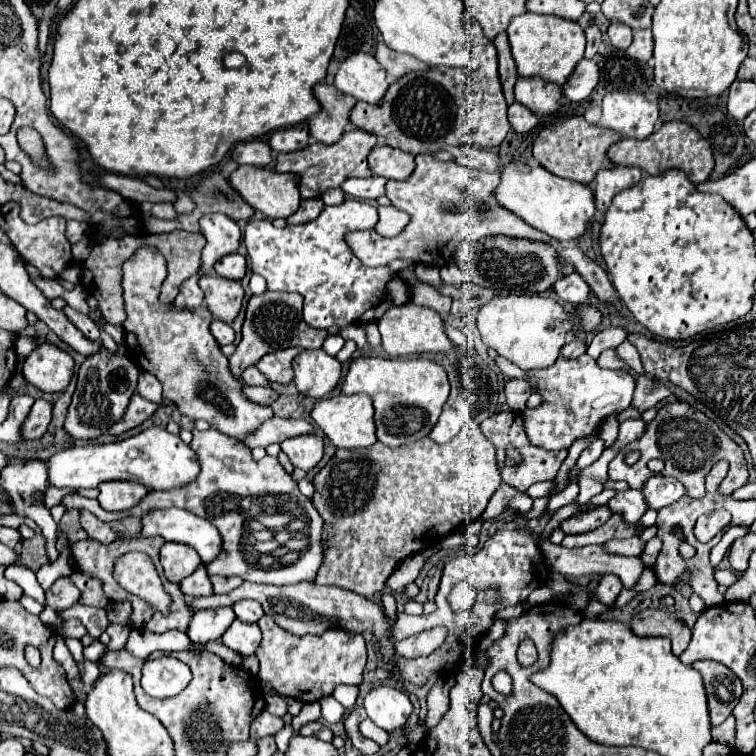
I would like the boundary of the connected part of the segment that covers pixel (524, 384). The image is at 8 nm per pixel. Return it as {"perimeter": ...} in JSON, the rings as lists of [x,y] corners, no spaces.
{"perimeter":[[[510,379],[504,385],[504,395],[506,395],[506,405],[512,411],[524,411],[526,409],[526,399],[530,397],[532,389],[526,379]]]}

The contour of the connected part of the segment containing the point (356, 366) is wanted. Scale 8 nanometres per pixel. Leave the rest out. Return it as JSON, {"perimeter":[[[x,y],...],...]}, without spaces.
{"perimeter":[[[358,357],[350,363],[342,391],[346,395],[366,393],[376,409],[376,437],[388,447],[400,447],[426,437],[436,425],[442,405],[448,399],[450,385],[446,371],[430,359],[386,359]]]}

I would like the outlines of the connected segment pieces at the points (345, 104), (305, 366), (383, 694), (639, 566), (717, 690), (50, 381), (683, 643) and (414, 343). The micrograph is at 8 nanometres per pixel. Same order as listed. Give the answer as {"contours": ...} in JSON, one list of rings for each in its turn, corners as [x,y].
{"contours":[[[[318,83],[314,87],[314,97],[320,101],[320,113],[308,119],[310,137],[320,143],[336,143],[348,125],[348,117],[356,99],[340,93],[334,85]]],[[[304,349],[292,361],[294,383],[300,393],[322,399],[328,397],[340,379],[340,361],[330,357],[324,349]]],[[[380,685],[374,687],[366,697],[364,697],[364,709],[368,713],[368,717],[386,733],[396,733],[400,731],[410,713],[412,713],[412,703],[406,697],[406,693],[388,687],[388,685]]],[[[548,539],[540,543],[540,549],[544,551],[544,559],[550,571],[558,571],[566,577],[582,577],[582,575],[616,575],[622,581],[624,589],[634,589],[634,585],[638,583],[642,571],[644,571],[644,563],[640,557],[624,557],[624,555],[612,555],[606,553],[606,549],[598,547],[598,545],[588,545],[588,547],[580,547],[580,549],[566,549],[562,545],[554,545]]],[[[696,661],[692,663],[696,671],[700,671],[706,687],[708,709],[710,709],[710,723],[720,725],[732,715],[734,705],[742,695],[740,679],[722,663],[714,661]]],[[[42,343],[24,361],[22,375],[34,387],[58,393],[64,391],[74,373],[74,359],[52,343]]],[[[646,609],[634,615],[632,631],[638,637],[668,637],[674,655],[680,655],[690,643],[690,629],[674,613],[664,609]]],[[[400,305],[400,307],[390,307],[384,313],[384,319],[378,321],[380,337],[382,337],[382,347],[390,357],[406,357],[406,355],[416,355],[416,353],[442,353],[452,347],[450,339],[444,333],[444,323],[434,309],[420,307],[420,305]]]]}

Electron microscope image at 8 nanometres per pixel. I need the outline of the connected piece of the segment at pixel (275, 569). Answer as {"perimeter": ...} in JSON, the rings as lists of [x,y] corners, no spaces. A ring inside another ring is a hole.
{"perimeter":[[[192,429],[194,439],[190,447],[198,455],[200,473],[194,483],[182,487],[182,489],[168,489],[168,491],[150,491],[138,507],[134,507],[130,513],[134,517],[142,517],[148,509],[152,509],[152,499],[160,499],[160,507],[182,507],[192,511],[194,515],[208,515],[208,521],[216,525],[220,537],[222,537],[222,553],[206,563],[208,575],[238,575],[244,581],[250,583],[274,583],[274,585],[290,585],[300,581],[314,581],[318,567],[322,565],[322,553],[320,553],[320,533],[322,533],[322,517],[318,515],[316,507],[308,497],[304,497],[298,491],[296,481],[290,473],[284,471],[280,461],[276,457],[266,455],[260,461],[252,459],[252,453],[248,447],[238,443],[234,437],[222,435],[216,429],[196,431]],[[260,513],[280,513],[290,515],[290,523],[294,529],[298,529],[294,535],[300,543],[300,539],[306,539],[306,545],[302,551],[278,547],[272,553],[254,549],[254,539],[246,531],[248,515],[260,515]]]}

